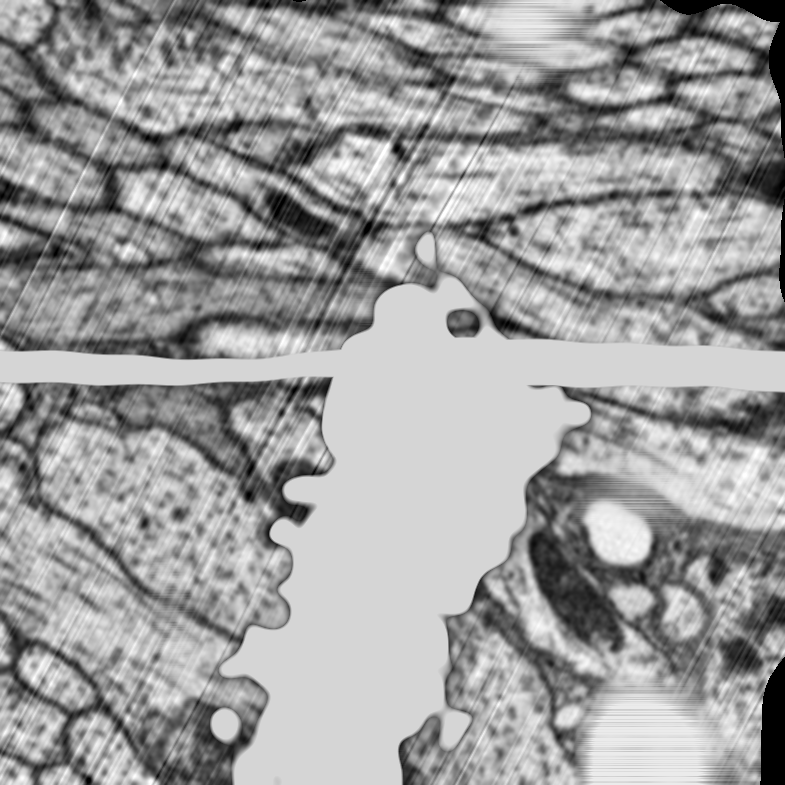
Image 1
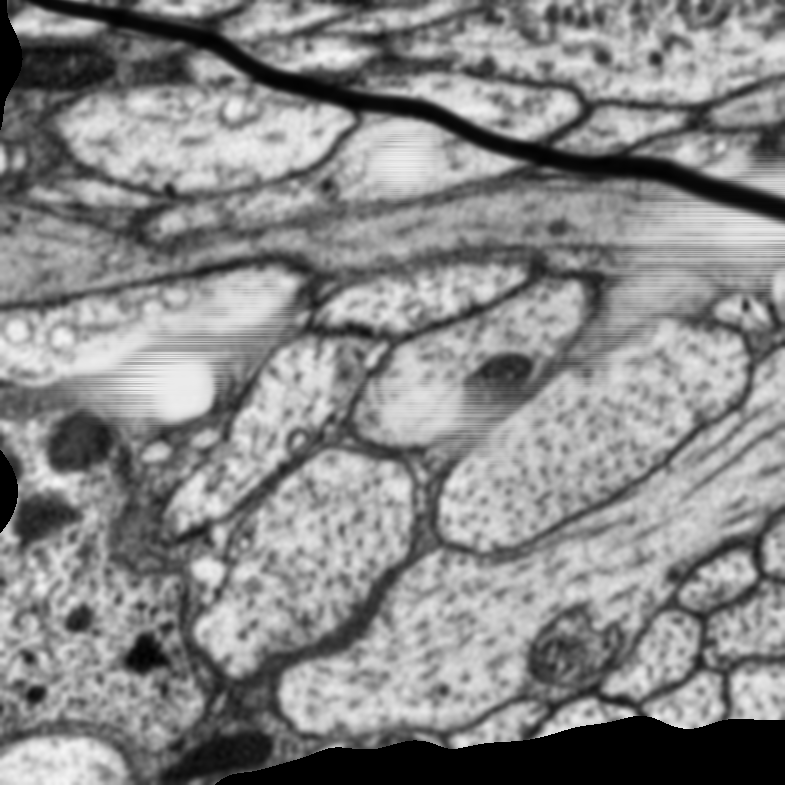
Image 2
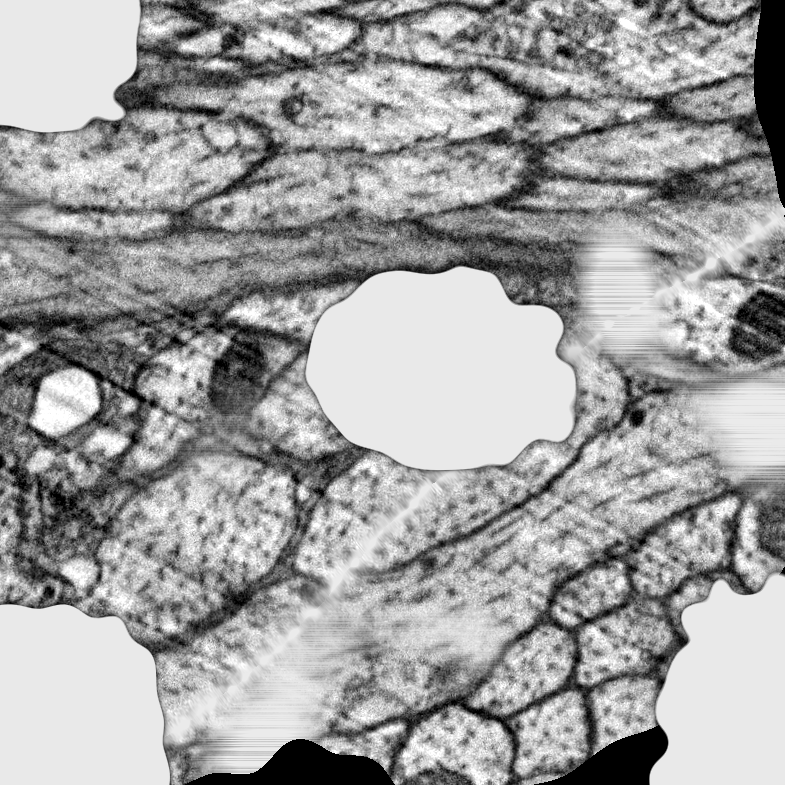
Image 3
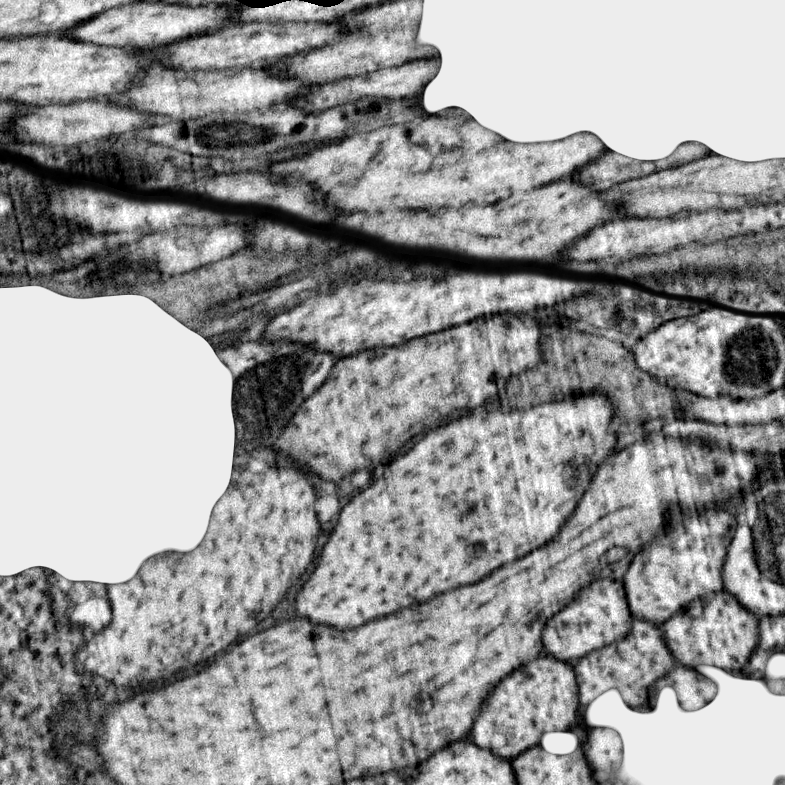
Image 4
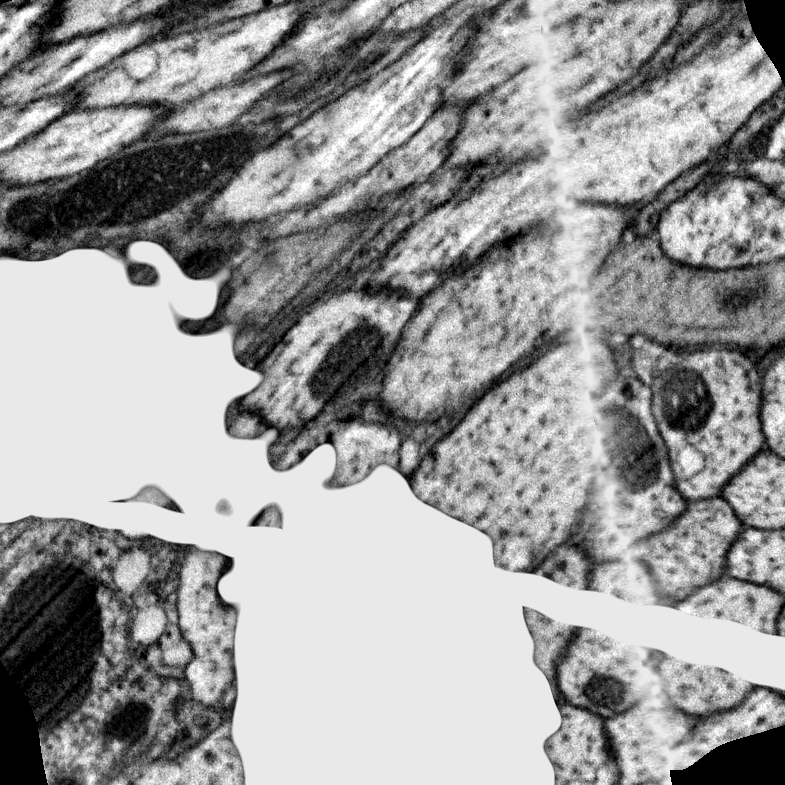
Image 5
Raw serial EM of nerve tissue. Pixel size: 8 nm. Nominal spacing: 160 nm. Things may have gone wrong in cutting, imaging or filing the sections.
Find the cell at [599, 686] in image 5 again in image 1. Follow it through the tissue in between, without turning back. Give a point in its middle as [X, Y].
[100, 749]

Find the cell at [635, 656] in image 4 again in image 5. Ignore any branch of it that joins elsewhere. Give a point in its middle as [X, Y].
[687, 556]

